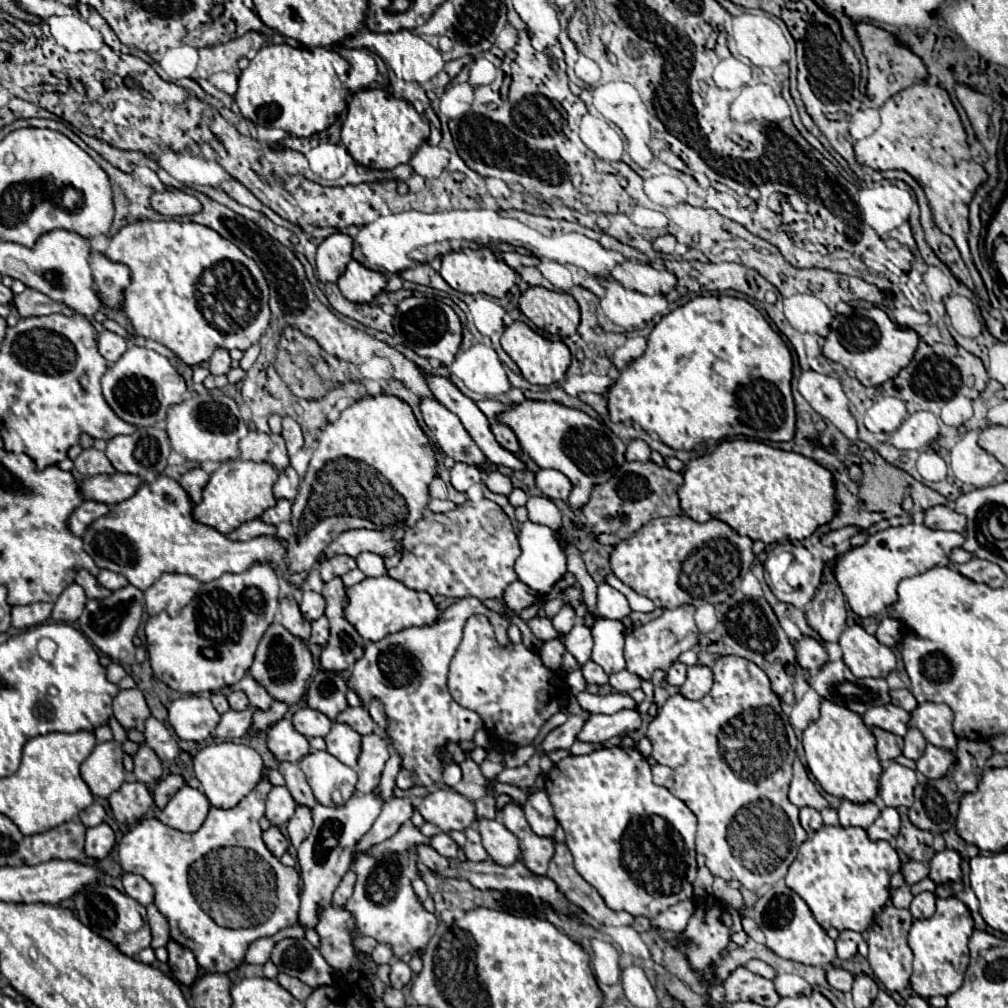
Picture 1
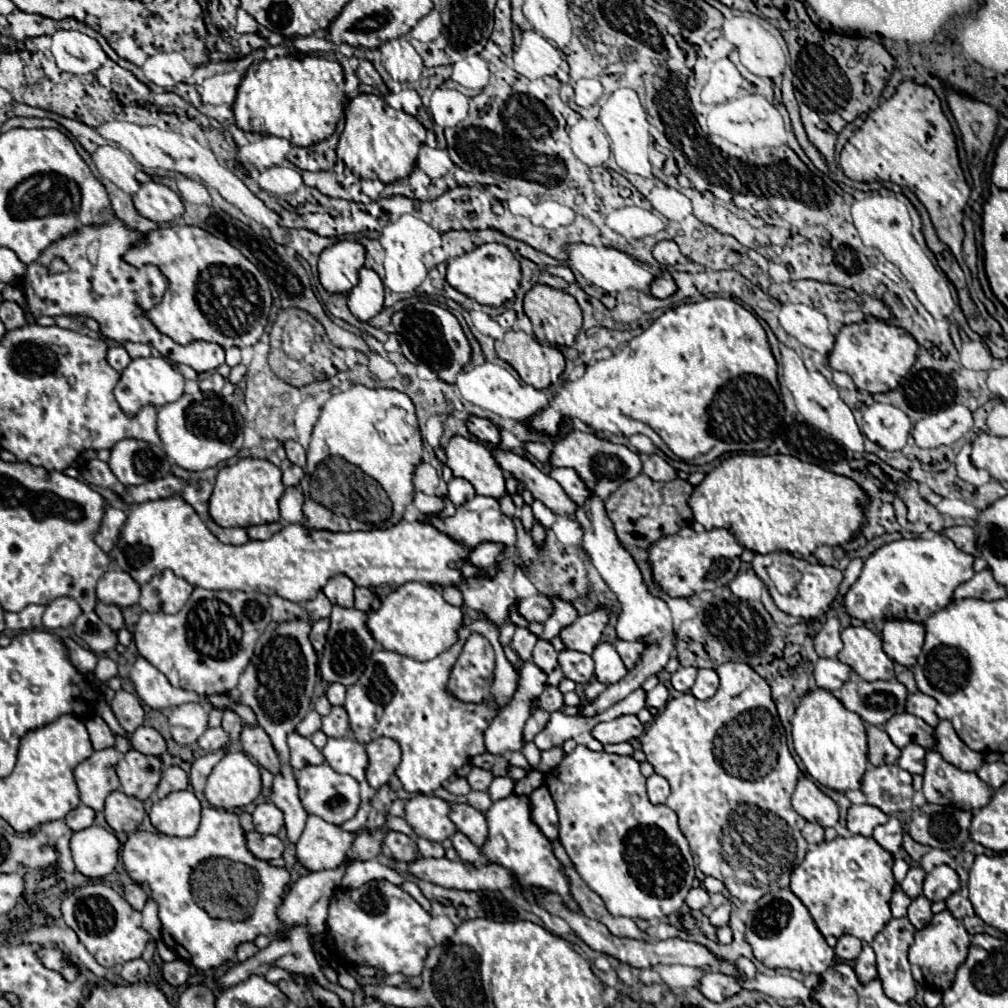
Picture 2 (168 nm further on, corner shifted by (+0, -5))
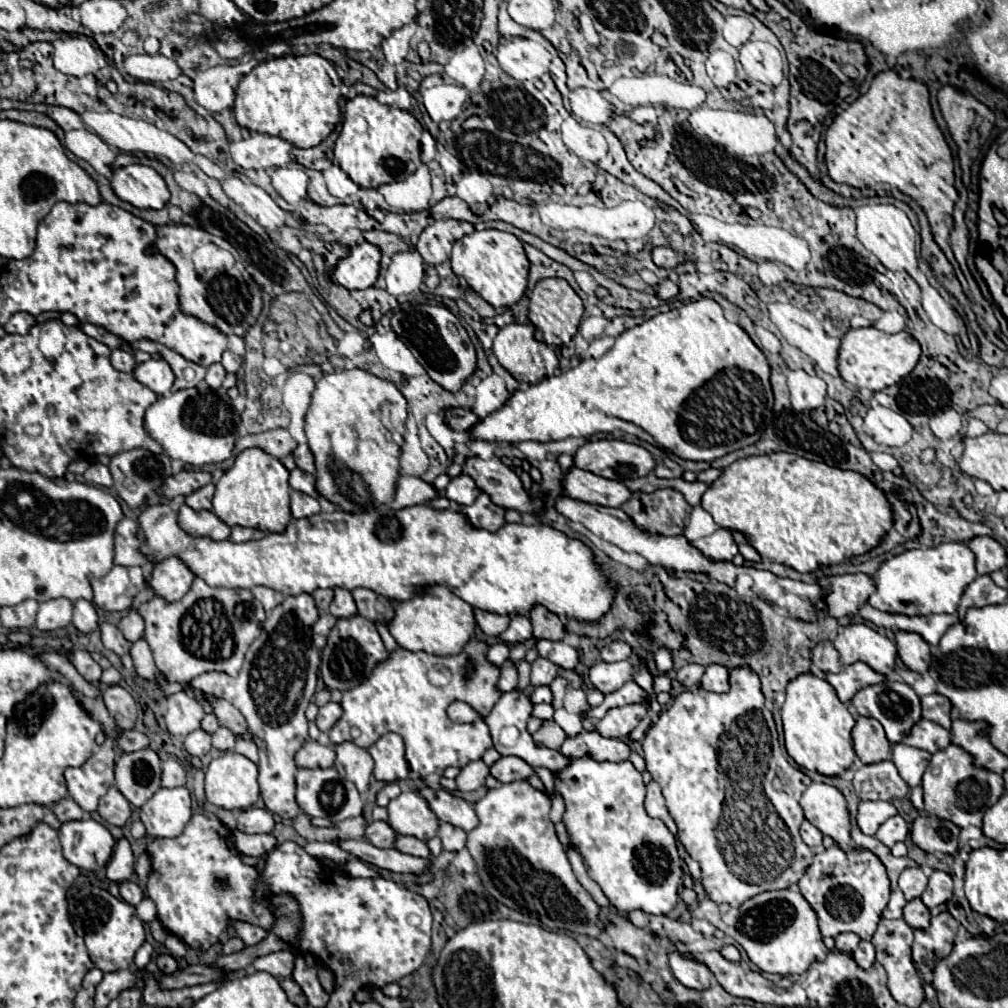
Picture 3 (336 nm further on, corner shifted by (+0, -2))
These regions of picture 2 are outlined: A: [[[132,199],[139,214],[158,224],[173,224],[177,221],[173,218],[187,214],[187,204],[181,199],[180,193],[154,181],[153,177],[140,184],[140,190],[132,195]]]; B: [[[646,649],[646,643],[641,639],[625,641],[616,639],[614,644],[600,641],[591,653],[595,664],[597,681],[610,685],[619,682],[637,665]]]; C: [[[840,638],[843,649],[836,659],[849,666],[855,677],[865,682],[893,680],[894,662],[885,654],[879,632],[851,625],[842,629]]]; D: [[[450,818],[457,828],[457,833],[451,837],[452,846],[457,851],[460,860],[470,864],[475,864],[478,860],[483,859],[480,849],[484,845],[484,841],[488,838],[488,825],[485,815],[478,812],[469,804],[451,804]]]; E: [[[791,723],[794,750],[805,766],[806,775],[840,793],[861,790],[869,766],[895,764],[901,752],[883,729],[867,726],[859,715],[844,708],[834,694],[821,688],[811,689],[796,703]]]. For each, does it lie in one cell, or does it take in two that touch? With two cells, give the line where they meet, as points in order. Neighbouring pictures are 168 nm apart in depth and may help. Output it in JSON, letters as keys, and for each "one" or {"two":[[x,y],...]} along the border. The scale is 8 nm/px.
{"A":"one","B":{"two":[[614,644],[615,650],[627,671]]},"C":"one","D":{"two":[[458,831],[461,831],[479,849]]},"E":{"two":[[867,726],[865,728],[867,759],[870,765]]}}

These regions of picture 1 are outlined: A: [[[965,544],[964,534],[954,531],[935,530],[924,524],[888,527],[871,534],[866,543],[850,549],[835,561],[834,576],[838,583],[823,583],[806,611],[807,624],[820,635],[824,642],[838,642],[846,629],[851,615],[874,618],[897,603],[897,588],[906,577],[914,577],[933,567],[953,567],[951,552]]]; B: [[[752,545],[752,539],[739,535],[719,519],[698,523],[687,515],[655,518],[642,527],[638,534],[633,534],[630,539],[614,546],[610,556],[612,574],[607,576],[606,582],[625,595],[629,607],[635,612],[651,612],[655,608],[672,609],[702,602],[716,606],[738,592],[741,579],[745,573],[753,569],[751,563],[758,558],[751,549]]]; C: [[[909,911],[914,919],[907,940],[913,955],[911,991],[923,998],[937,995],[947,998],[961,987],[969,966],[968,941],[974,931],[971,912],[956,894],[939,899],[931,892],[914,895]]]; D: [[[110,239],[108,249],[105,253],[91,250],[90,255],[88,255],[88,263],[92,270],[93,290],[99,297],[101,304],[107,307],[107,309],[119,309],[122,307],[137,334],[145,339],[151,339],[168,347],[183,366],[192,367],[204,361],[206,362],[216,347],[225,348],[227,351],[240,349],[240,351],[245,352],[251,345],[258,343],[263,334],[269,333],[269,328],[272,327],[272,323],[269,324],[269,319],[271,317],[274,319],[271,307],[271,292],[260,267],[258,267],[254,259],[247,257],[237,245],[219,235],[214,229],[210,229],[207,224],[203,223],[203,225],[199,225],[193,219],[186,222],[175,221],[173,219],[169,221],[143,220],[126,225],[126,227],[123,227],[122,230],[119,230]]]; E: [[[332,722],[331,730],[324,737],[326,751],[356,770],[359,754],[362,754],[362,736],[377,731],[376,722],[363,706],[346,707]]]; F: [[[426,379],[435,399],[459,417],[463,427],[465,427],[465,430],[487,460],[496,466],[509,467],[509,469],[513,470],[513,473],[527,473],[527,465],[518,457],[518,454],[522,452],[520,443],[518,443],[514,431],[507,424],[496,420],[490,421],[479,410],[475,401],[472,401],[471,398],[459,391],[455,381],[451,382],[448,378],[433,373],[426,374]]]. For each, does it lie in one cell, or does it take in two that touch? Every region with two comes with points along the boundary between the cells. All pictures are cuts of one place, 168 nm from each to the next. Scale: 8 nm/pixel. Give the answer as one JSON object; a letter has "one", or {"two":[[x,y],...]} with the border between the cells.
{"A":{"two":[[838,583],[843,592],[849,613]]},"B":{"two":[[612,574],[616,575],[640,594],[646,596],[655,607]]},"C":{"two":[[937,898],[934,913],[931,916],[926,919],[914,920]]},"D":{"two":[[105,253],[112,260],[122,262],[130,271],[130,282],[124,289],[122,306]]},"E":{"two":[[333,722],[343,722],[361,736]]},"F":{"two":[[491,421],[489,428],[494,438],[508,450],[517,454]]}}

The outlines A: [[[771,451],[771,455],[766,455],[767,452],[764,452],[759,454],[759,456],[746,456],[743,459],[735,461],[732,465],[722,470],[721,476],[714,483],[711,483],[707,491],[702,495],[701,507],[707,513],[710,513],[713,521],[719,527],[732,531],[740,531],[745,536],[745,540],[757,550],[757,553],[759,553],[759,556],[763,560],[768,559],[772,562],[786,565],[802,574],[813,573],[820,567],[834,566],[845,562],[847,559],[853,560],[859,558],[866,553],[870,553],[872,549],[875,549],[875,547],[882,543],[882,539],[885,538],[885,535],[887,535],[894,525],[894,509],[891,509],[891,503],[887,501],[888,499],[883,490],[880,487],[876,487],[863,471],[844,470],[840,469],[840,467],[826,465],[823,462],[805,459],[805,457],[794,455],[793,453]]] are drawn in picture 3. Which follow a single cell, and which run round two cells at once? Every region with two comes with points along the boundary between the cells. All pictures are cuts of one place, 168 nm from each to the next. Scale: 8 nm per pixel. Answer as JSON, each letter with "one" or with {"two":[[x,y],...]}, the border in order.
{"A":"one"}

